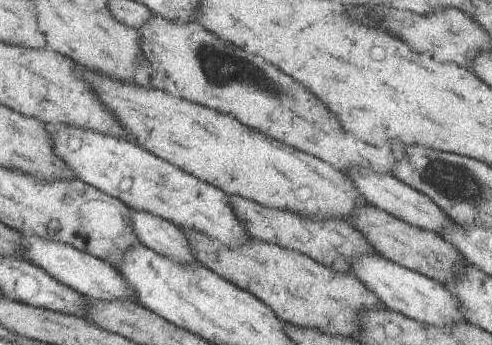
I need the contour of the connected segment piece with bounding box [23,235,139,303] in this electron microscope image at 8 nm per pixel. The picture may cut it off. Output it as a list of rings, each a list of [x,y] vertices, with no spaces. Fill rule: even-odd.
[[[23,235],[23,240],[25,240],[25,252],[27,252],[31,263],[47,270],[53,278],[75,288],[89,300],[96,302],[129,300],[129,302],[139,303],[137,296],[135,296],[135,288],[125,282],[123,274],[109,261],[79,250],[77,247],[63,244],[63,242],[45,240],[39,236]]]

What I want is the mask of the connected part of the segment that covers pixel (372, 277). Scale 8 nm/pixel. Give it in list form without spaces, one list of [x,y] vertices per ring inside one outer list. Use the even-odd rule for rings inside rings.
[[[375,253],[357,256],[353,260],[353,272],[355,272],[355,277],[361,280],[369,290],[373,290],[378,298],[381,298],[385,307],[390,311],[405,315],[415,322],[429,326],[445,326],[445,324],[464,320],[461,310],[459,310],[459,304],[453,298],[450,290],[436,279],[421,274],[420,271],[399,266]]]

